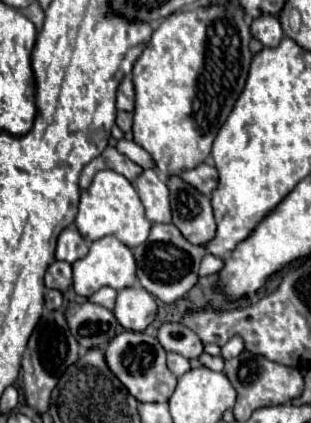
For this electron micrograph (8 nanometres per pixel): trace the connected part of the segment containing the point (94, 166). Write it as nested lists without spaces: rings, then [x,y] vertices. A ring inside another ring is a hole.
[[[107,147],[97,159],[93,159],[81,173],[81,181],[79,181],[79,187],[81,191],[85,191],[93,179],[93,175],[101,169],[111,169],[111,171],[117,171],[121,173],[123,177],[127,177],[131,183],[135,183],[135,179],[143,173],[143,167],[139,167],[137,163],[133,163],[131,159],[127,159],[125,155],[121,155],[115,147]]]

